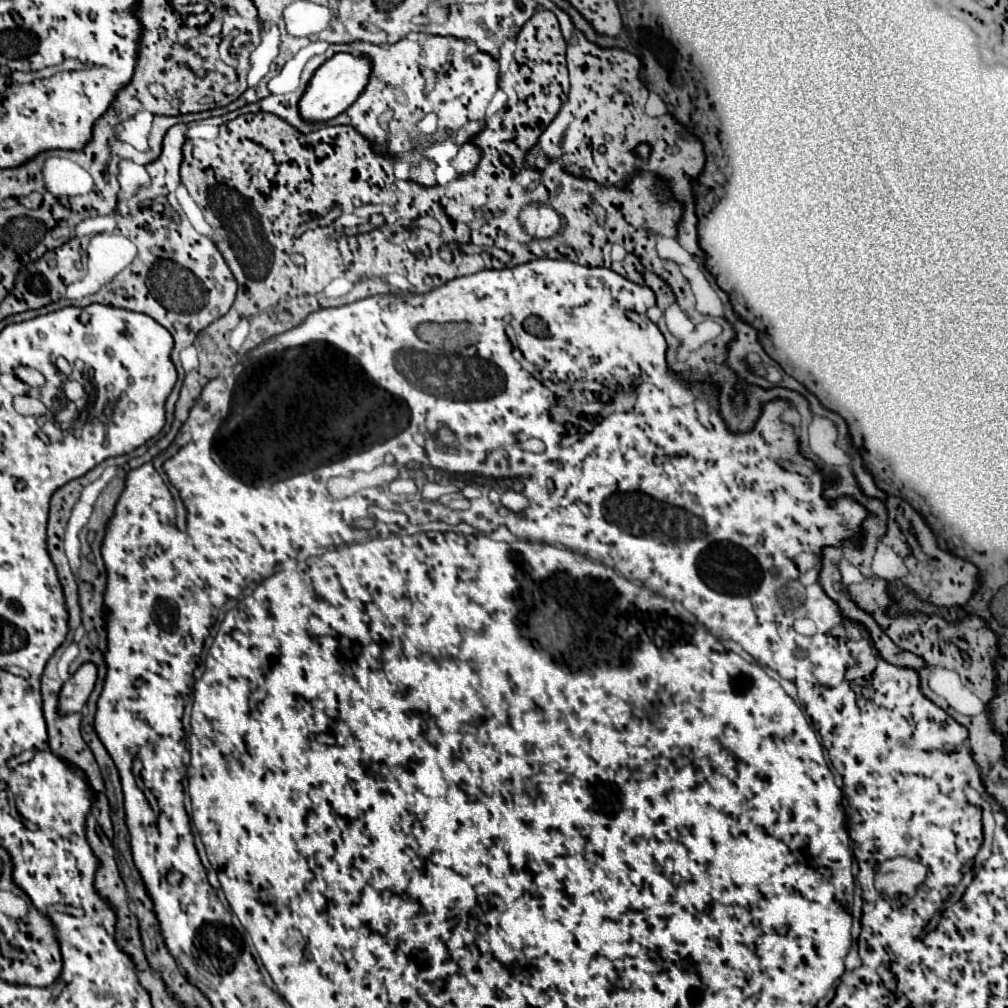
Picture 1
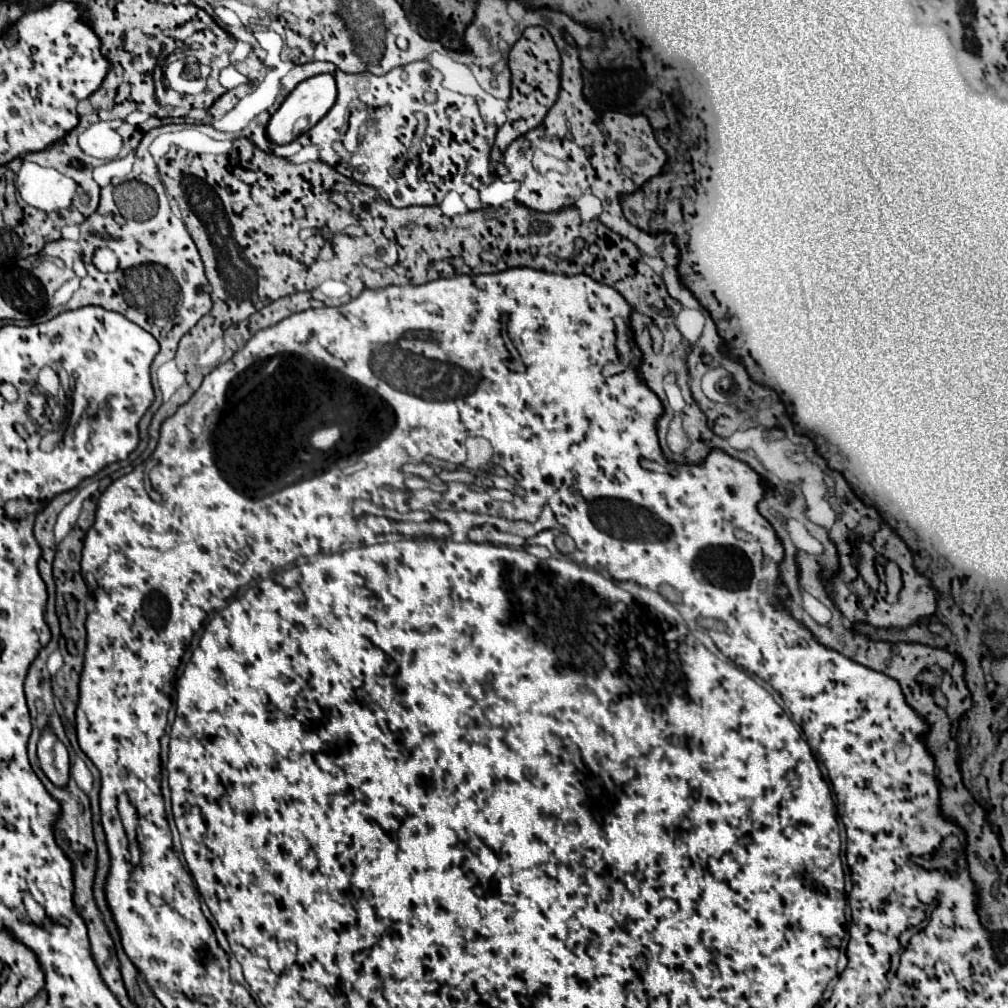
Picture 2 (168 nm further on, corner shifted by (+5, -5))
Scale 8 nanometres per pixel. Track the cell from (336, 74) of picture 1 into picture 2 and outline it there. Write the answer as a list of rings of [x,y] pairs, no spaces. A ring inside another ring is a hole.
[[[317,75],[317,77],[311,77],[311,79],[303,81],[303,83],[299,83],[287,95],[287,99],[281,103],[281,107],[271,115],[271,119],[269,119],[267,127],[265,127],[267,139],[271,143],[275,143],[275,145],[291,143],[293,139],[303,135],[303,131],[309,131],[333,107],[335,95],[337,95],[335,77],[331,77],[331,75]]]

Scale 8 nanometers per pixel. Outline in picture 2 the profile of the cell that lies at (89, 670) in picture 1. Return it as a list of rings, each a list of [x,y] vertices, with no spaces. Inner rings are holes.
[[[45,731],[37,743],[39,767],[55,787],[65,787],[69,781],[69,757],[65,745],[55,739],[51,731]]]

